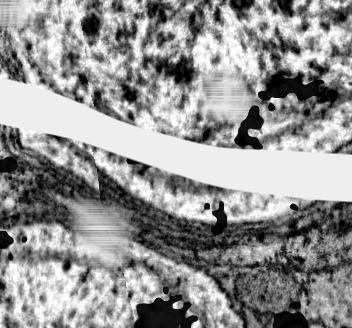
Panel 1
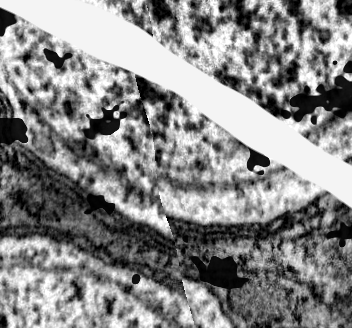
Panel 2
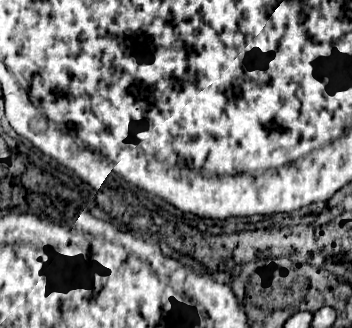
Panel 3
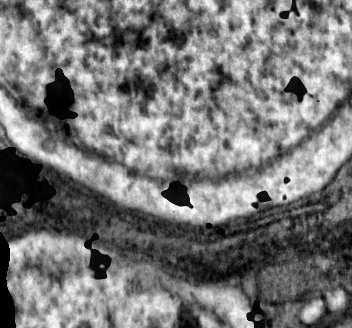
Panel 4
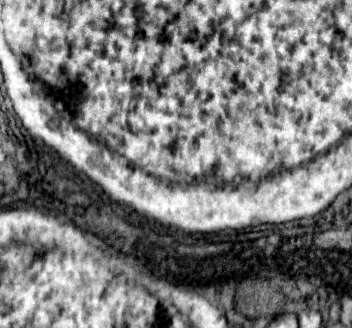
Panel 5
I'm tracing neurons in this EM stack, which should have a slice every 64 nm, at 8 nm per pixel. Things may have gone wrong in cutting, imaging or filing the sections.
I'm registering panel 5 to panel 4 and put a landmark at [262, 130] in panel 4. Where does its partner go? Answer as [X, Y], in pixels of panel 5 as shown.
[266, 145]

